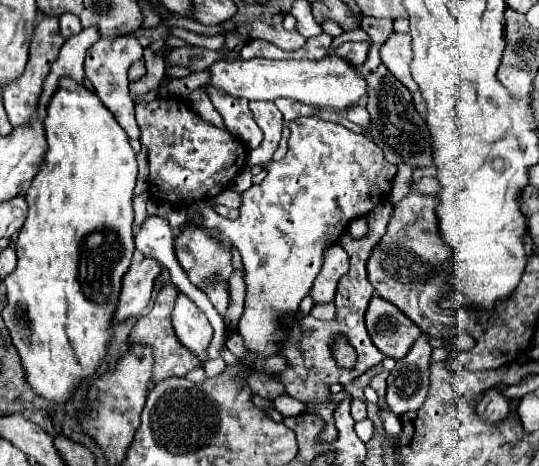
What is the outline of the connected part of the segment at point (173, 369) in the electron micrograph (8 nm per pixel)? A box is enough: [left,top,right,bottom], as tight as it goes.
[128,281,202,387]

